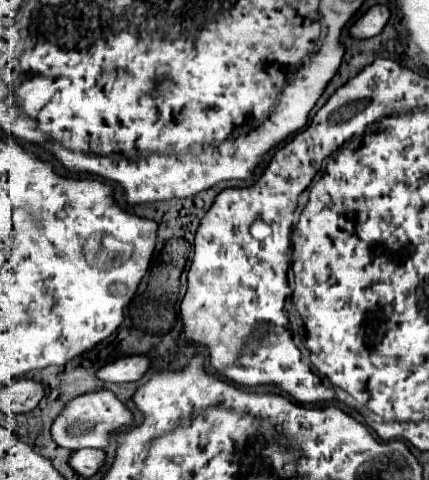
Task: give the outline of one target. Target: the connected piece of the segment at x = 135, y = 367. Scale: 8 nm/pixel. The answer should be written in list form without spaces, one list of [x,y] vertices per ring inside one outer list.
[[[122,356],[114,362],[104,364],[96,376],[102,382],[116,382],[116,384],[134,382],[134,380],[142,378],[142,374],[148,370],[148,366],[150,366],[150,362],[146,356]]]

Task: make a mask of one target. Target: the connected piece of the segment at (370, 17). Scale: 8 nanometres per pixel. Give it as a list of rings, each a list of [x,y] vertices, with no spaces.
[[[376,4],[372,8],[368,8],[348,30],[348,34],[356,40],[364,40],[364,38],[372,38],[376,34],[382,32],[382,28],[386,26],[390,18],[390,10],[384,4]]]

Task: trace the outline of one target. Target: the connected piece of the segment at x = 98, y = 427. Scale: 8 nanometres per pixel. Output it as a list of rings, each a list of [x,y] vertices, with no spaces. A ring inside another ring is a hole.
[[[98,390],[70,400],[58,414],[58,418],[52,422],[50,434],[58,446],[68,448],[72,452],[80,448],[106,448],[108,436],[120,430],[122,426],[128,426],[130,422],[132,422],[130,410],[110,390]]]

